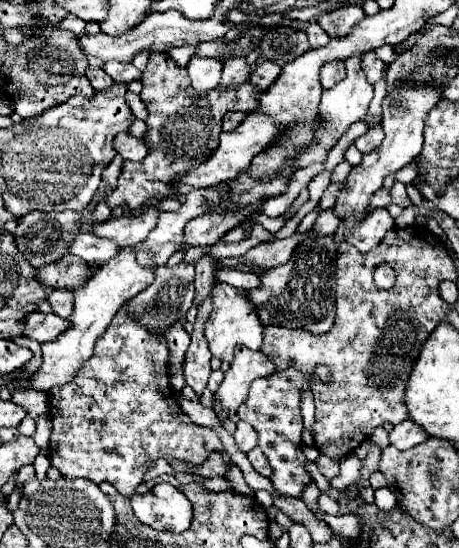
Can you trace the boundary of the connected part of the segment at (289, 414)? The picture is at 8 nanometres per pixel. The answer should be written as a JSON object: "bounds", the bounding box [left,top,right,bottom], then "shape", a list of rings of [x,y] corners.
{"bounds":[239,369,311,497],"shape":[[[293,369],[277,371],[265,379],[255,379],[249,389],[247,401],[239,407],[239,417],[255,427],[259,433],[259,447],[267,455],[271,469],[273,469],[273,487],[281,495],[291,495],[291,497],[301,497],[305,485],[311,483],[309,473],[305,471],[303,463],[307,461],[303,455],[303,439],[301,439],[301,429],[303,429],[303,419],[299,411],[299,391],[303,387],[309,387],[309,381],[305,375]]]}

